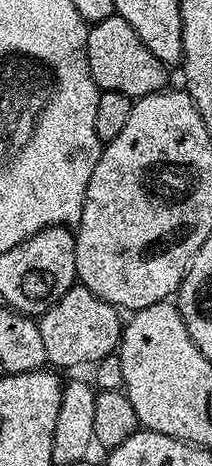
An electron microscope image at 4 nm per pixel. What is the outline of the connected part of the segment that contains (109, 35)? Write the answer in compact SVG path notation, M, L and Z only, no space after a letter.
M121 17L102 19L102 23L89 28L86 55L90 63L90 75L102 91L118 91L127 97L139 99L161 92L169 84L169 70L157 57L150 55L150 47L138 39L134 27L130 27L130 23Z

